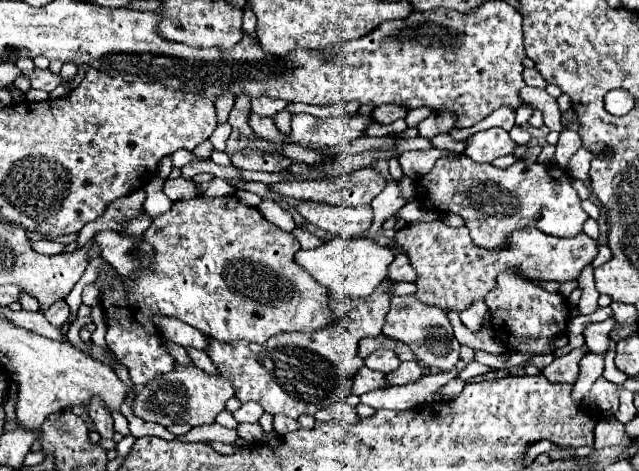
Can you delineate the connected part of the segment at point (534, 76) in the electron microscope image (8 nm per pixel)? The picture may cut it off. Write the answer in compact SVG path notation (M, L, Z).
M526 68L524 70L524 82L528 86L534 86L534 88L546 88L546 80L542 78L542 74L536 70L536 68Z

